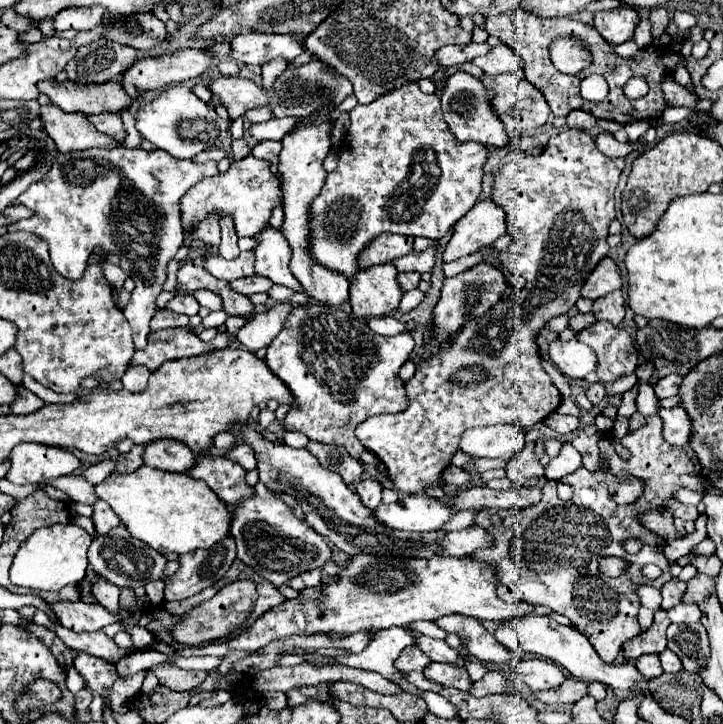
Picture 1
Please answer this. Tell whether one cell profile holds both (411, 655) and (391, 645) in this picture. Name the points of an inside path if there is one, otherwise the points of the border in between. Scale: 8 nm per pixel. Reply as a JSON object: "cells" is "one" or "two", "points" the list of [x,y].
{"cells":"two","points":[[404,675],[398,670],[398,668],[396,668],[396,658],[398,658],[400,652],[404,650],[406,646],[415,643]]}

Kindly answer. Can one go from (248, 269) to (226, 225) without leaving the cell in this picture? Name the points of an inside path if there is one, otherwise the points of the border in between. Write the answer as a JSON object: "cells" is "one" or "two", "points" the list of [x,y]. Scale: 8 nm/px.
{"cells":"two","points":[[218,251],[219,255],[225,259],[237,258],[240,255],[241,251]]}

